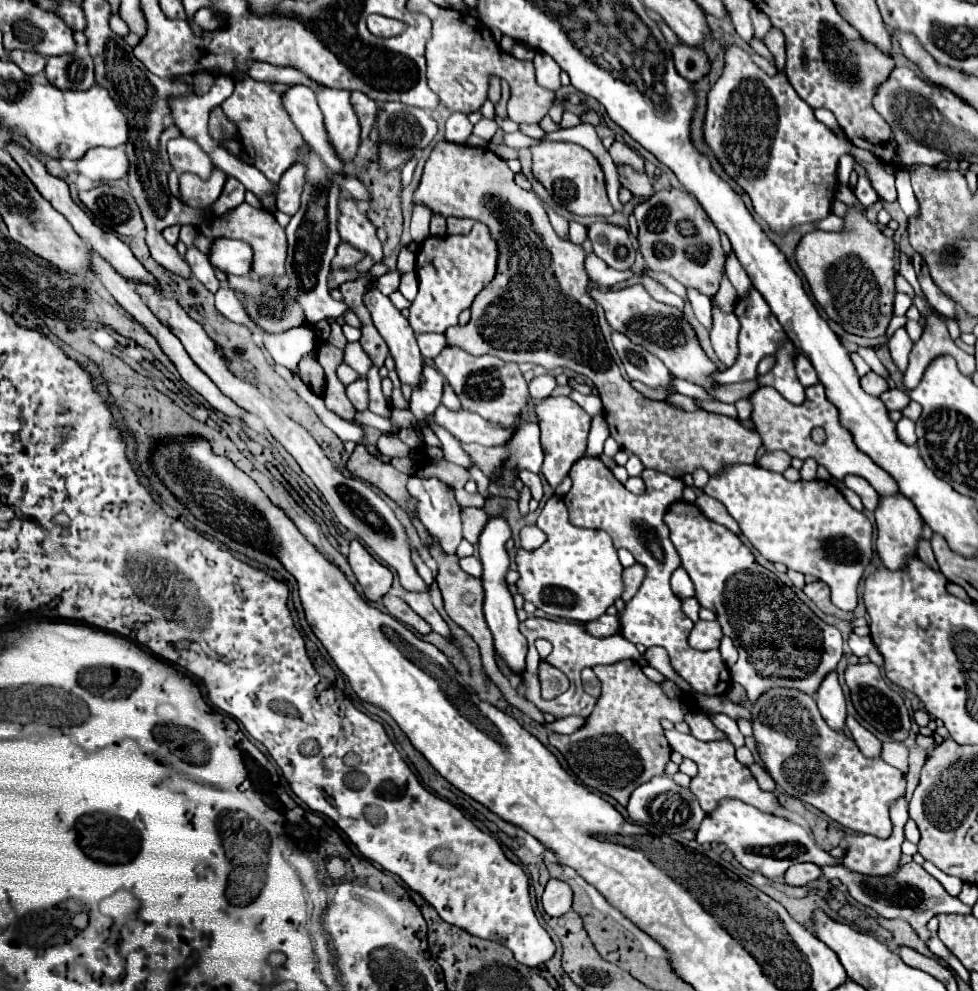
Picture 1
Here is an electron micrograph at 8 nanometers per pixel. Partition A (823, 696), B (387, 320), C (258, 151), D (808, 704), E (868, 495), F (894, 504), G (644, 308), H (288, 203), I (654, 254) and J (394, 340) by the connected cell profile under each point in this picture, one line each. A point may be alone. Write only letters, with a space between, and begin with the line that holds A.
A
B J
C
D
E
F
G
H
I

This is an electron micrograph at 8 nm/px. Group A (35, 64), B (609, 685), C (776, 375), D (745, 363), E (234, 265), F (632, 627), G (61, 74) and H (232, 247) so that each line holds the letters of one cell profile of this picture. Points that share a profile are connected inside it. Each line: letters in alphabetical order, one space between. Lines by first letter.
A
B
C
D
E H
F
G

